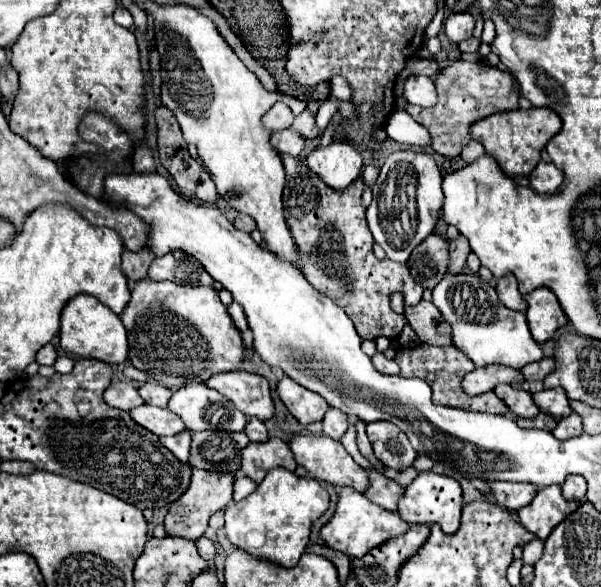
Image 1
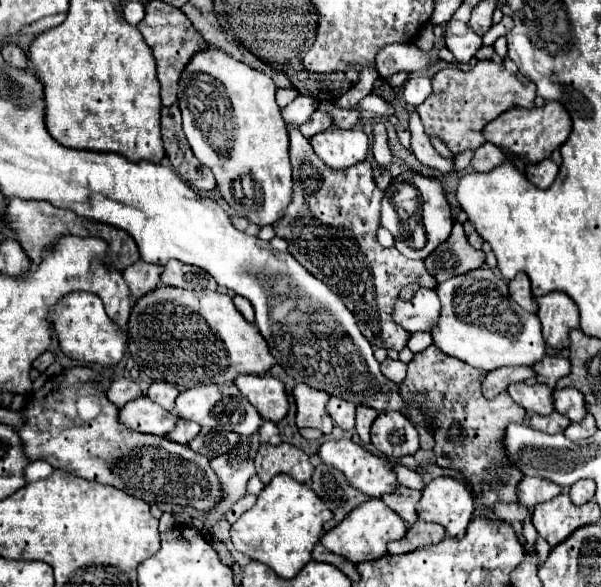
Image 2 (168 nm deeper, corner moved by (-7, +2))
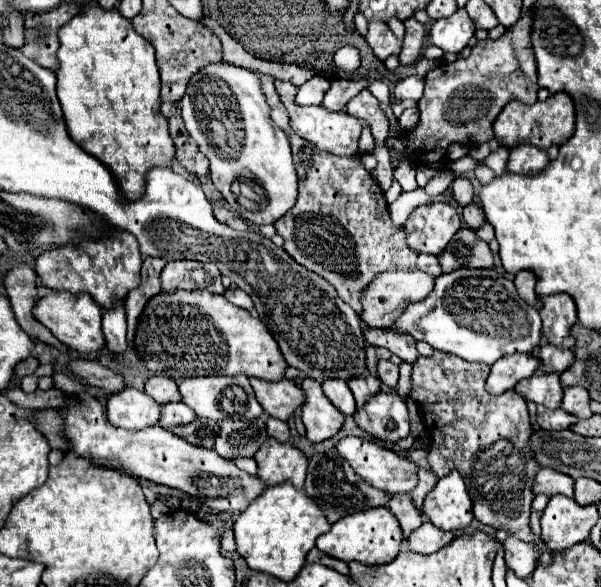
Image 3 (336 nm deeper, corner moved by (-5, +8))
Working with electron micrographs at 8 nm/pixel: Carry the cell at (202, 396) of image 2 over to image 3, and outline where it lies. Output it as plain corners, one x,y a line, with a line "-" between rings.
204,376
204,378
186,378
180,386
184,404
188,404
198,418
210,420
254,420
262,416
262,406
258,404
254,390
248,382
248,376

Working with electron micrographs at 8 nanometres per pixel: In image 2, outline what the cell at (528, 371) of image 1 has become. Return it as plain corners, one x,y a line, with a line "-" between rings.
544,356
538,364
534,364
536,370
536,380
540,384
552,386
570,372
570,362
566,356

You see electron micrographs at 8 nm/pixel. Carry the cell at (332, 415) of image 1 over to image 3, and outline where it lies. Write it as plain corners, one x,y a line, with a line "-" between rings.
324,380
322,390
326,398
346,416
352,416
356,412
356,402
352,396
352,390
344,380

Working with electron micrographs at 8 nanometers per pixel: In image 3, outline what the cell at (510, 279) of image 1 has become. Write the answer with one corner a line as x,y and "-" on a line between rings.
522,270
516,274
514,278
514,284
516,284
516,290
520,294
520,298
532,306
536,306
538,310
542,308
542,302
538,300
536,292
534,292
534,286
536,286
536,274
530,272
530,270

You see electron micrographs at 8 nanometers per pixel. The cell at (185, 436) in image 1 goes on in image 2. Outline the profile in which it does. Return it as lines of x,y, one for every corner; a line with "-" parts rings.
178,420
176,428
172,432
166,434
166,438
170,438
172,442
178,442
178,444
184,444
188,446
190,440
194,440
200,432
200,426
196,422
186,422
186,420

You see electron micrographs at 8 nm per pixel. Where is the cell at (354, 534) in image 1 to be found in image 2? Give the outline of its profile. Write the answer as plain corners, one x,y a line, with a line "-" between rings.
368,498
366,502
362,502
362,506
356,506
354,512
350,512
338,526
328,530
320,542
334,554
340,554
350,562
358,564
364,560
382,558
386,554
386,544
390,540
400,540
404,536
406,522
402,522
402,518
398,518
398,514
394,514
380,498

